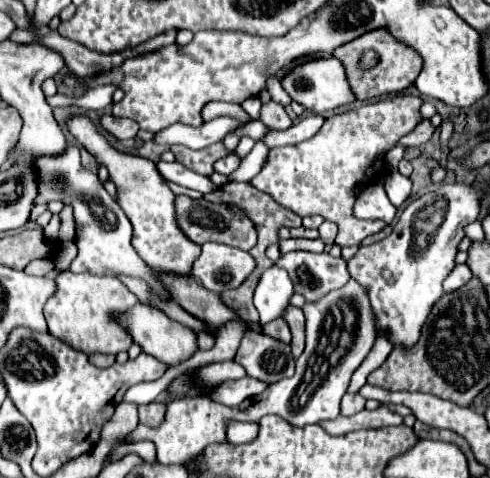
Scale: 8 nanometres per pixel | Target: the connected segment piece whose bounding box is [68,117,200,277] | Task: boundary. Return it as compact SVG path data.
M72 117L68 121L68 129L78 145L86 147L98 159L98 163L108 167L110 179L118 187L118 203L122 205L124 213L128 215L134 227L132 245L136 253L140 253L140 257L148 265L152 265L156 273L180 275L180 277L192 275L192 265L200 257L200 245L188 241L184 233L180 233L174 219L174 193L164 185L156 165L148 159L112 149L108 141L98 133L96 123L86 117Z

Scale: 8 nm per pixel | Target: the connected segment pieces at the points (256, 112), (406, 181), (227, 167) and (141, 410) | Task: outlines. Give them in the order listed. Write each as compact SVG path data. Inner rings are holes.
M259 96L249 97L241 104L241 106L250 115L252 119L260 118L262 102Z
M388 173L384 189L386 189L392 205L400 207L412 193L412 181L410 181L410 177L406 177L402 173Z
M230 153L230 155L226 155L226 157L222 157L222 159L218 159L218 161L216 161L214 171L216 171L216 173L230 175L232 171L236 171L236 169L238 169L238 165L240 165L240 157L238 157L236 153Z
M148 403L148 405L140 405L138 407L138 419L140 423L148 425L148 427L160 427L166 415L166 403Z

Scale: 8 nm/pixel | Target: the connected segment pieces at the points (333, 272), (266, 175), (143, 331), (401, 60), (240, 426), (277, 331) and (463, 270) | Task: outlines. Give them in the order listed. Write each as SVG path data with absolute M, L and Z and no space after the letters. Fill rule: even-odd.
M290 251L284 253L276 265L288 271L296 283L296 293L302 293L306 301L316 301L316 297L322 297L324 293L346 285L350 279L346 259L336 259L330 253Z
M396 95L332 115L324 120L318 133L308 141L270 149L262 171L250 183L298 215L322 215L324 219L336 221L338 233L335 243L340 247L360 245L368 235L380 231L386 223L356 219L352 215L352 205L356 201L352 191L356 185L368 185L374 175L384 169L384 155L402 135L418 125L420 105L422 99L418 97Z
M138 303L128 313L118 315L118 321L130 331L132 339L138 345L142 345L144 353L154 355L158 361L164 361L166 365L180 365L184 361L188 361L198 351L198 335L196 335L196 331L192 331L190 327L170 319L166 313L162 313L156 307Z
M386 27L368 31L360 39L354 39L348 45L342 45L340 49L336 49L334 57L344 61L344 67L348 69L350 85L352 85L352 89L354 89L354 93L356 93L356 97L360 101L376 99L376 97L384 97L384 95L404 91L406 87L410 87L414 83L414 79L418 77L418 73L422 71L422 65L424 65L422 57L414 49L410 49L406 43L396 39ZM368 49L378 53L378 63L374 67L370 67L370 69L362 69L360 59L362 59L362 53L366 53Z
M232 421L232 425L228 425L230 443L246 445L246 443L252 443L256 435L258 435L258 425L254 423L234 423Z
M274 319L274 321L266 323L264 333L268 333L270 337L274 337L278 341L290 343L290 327L288 327L288 323L284 319Z
M466 263L456 265L456 267L452 269L452 273L450 273L450 277L444 281L444 291L450 291L450 289L454 289L454 287L464 285L464 283L468 281L468 277L472 277L472 271L468 269L468 265L466 265Z

